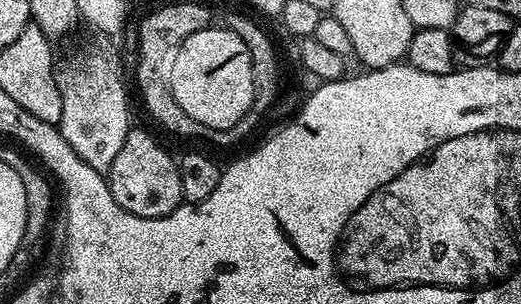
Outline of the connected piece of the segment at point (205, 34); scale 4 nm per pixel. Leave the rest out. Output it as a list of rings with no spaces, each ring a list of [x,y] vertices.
[[[207,27],[188,35],[188,39],[184,39],[176,51],[172,63],[172,95],[178,106],[192,119],[196,119],[196,123],[204,123],[209,129],[227,129],[237,123],[254,104],[253,63],[240,35],[227,27],[214,28]]]

